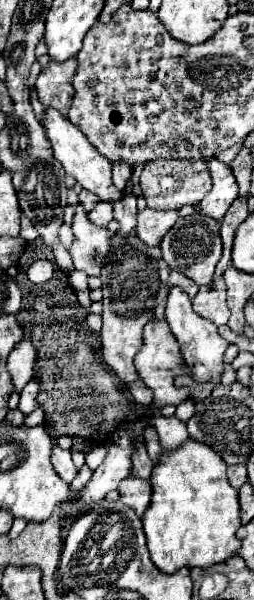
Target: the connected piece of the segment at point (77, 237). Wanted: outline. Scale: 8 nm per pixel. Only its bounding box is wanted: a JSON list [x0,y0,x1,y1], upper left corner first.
[70,207,112,277]

